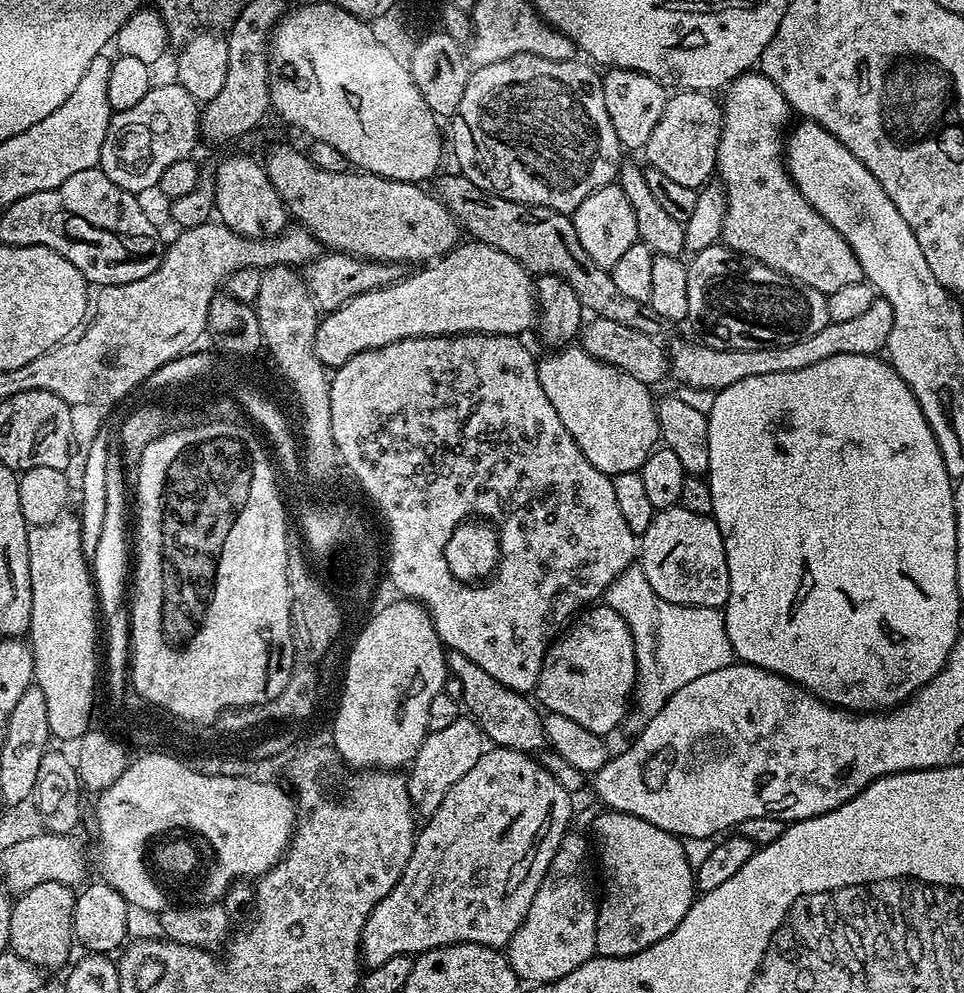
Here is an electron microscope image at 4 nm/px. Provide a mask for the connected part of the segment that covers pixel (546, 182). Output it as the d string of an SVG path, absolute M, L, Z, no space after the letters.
M514 54L510 58L502 58L498 62L479 65L466 82L462 102L459 103L457 112L450 119L450 125L452 125L450 152L451 155L452 152L456 155L457 166L455 165L455 167L458 169L459 175L470 178L470 182L474 182L474 186L487 192L493 192L495 196L523 204L546 206L550 210L572 214L588 195L613 183L620 175L622 149L618 142L618 134L614 134L614 122L610 122L610 114L606 111L606 98L602 94L603 85L601 73L591 63L580 58L566 62L554 62L550 58L538 58L538 54Z

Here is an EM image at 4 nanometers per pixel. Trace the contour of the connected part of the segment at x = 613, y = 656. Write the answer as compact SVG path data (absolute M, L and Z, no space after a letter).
M600 602L595 606L585 607L582 615L584 617L573 628L565 627L548 645L534 696L541 709L562 714L562 718L570 718L570 722L578 722L578 726L586 726L586 730L604 738L607 737L607 732L623 725L630 711L630 701L636 687L634 642L622 614L608 607L607 603Z

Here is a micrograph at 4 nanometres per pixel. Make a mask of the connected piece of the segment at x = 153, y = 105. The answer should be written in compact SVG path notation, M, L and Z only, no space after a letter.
M177 82L157 83L130 110L112 113L112 121L106 130L106 142L102 142L100 171L124 192L141 194L147 188L155 189L162 178L162 170L179 160L193 155L196 140L201 139L198 101Z

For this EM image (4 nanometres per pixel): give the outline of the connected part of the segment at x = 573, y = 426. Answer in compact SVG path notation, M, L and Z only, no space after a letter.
M564 346L539 357L538 382L542 382L550 406L558 410L562 426L570 430L570 438L595 468L610 477L639 472L660 440L653 389L622 370L595 360L583 346L574 347Z

